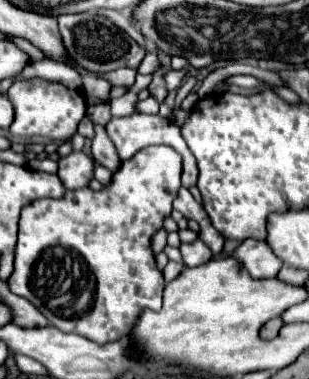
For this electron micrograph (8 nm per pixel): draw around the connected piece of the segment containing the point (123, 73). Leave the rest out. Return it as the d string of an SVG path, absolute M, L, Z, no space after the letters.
M123 67L123 69L115 69L113 73L97 73L101 79L109 81L111 85L121 85L121 87L127 87L131 89L133 83L135 83L135 75L137 71L135 69L129 69L129 67Z

